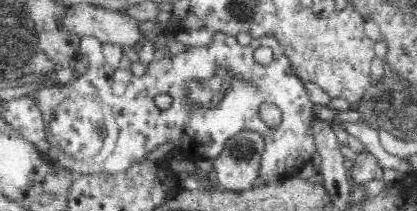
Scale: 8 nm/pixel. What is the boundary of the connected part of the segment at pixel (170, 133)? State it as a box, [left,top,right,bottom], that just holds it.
[36,32,316,183]

